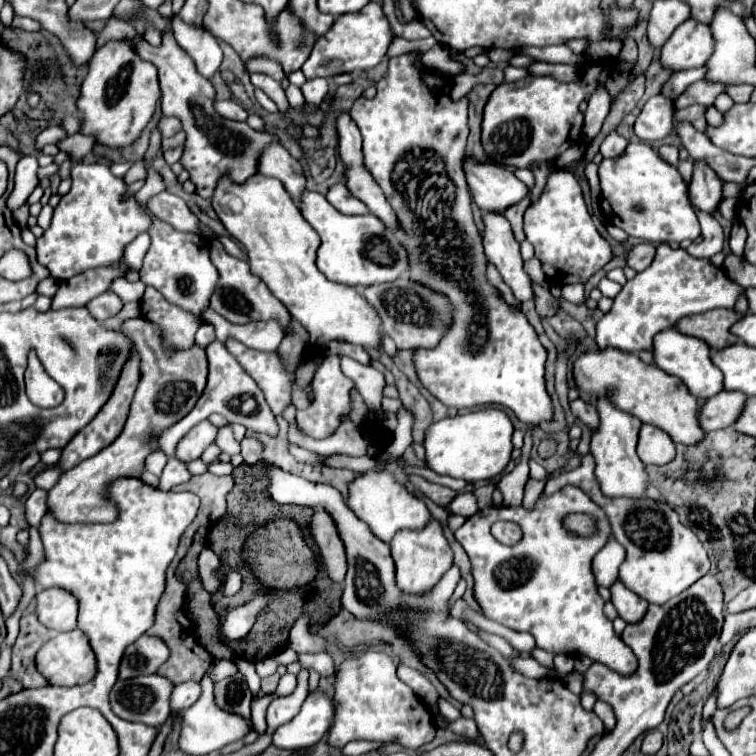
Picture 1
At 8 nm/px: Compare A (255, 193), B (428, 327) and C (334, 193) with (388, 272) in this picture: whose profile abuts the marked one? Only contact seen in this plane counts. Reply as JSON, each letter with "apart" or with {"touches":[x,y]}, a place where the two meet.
{"A":{"touches":[318,250]},"B":{"touches":[383,283]},"C":{"touches":[341,211]}}

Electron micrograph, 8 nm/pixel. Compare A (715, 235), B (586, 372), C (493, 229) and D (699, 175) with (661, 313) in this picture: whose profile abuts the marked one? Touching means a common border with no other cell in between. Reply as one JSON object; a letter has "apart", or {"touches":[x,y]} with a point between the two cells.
{"A":{"touches":[694,256]},"B":{"touches":[618,349]},"C":"apart","D":"apart"}

